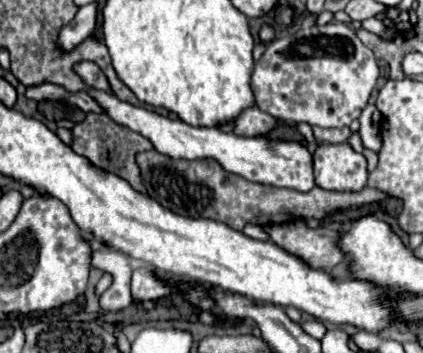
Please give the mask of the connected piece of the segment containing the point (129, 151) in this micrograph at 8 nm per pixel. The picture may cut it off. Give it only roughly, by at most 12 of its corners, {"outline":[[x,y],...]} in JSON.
{"outline":[[88,113],[72,149],[96,167],[142,183],[136,153],[152,143],[108,115]]}

